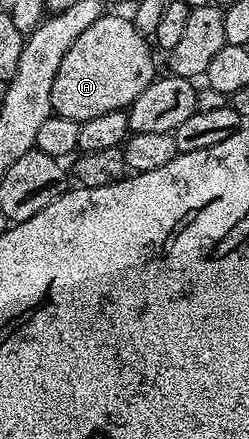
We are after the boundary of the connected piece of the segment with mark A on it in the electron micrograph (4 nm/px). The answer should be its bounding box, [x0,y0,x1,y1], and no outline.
[51,16,156,123]

